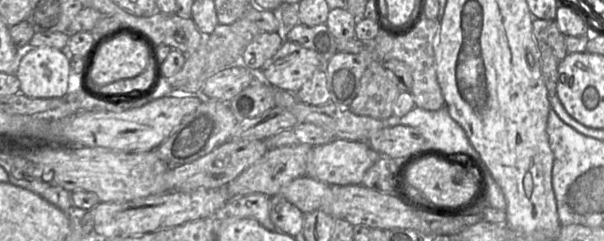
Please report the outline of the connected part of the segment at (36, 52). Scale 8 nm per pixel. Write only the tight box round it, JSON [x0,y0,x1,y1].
[16,48,70,98]

